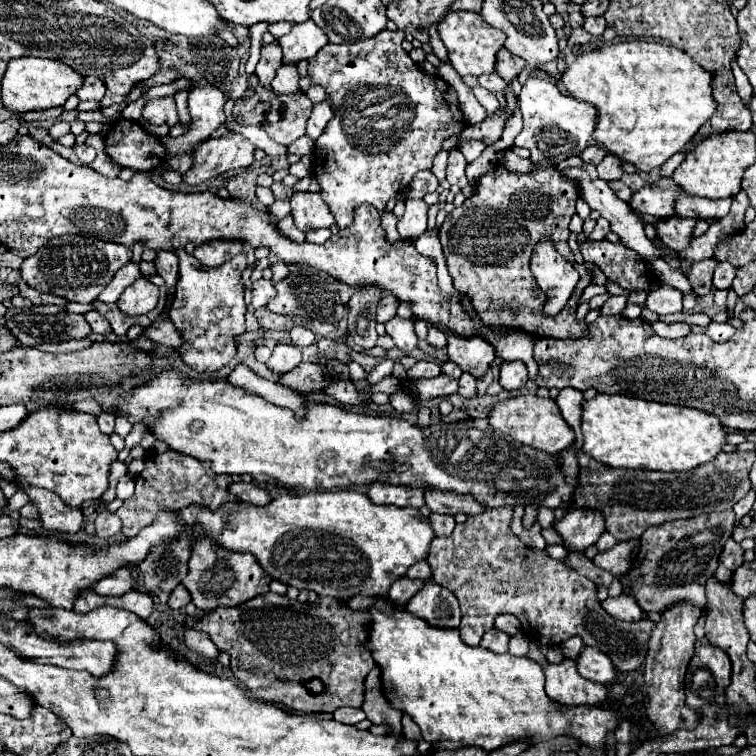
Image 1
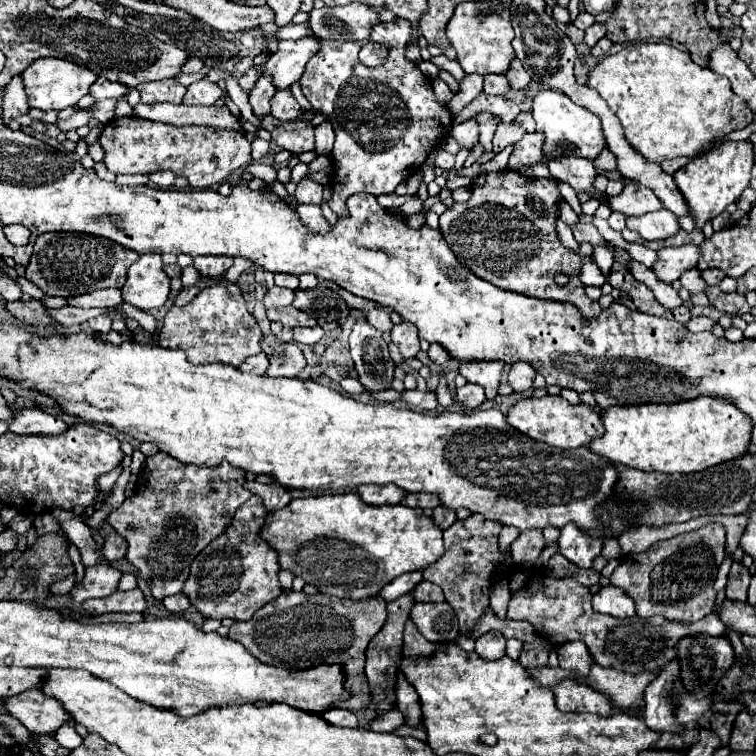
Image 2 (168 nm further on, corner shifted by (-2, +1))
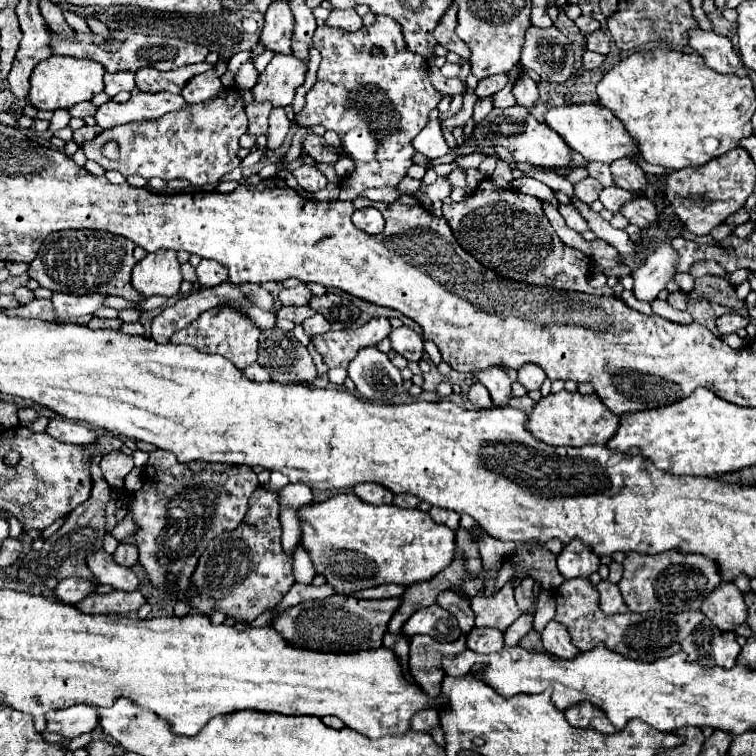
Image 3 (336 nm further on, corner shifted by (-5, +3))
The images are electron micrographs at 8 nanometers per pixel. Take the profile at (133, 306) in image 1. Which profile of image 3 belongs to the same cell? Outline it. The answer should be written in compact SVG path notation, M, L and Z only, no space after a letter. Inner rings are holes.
M175 251L149 253L133 267L131 283L135 291L143 297L177 295L181 285L181 271L179 271L179 261Z

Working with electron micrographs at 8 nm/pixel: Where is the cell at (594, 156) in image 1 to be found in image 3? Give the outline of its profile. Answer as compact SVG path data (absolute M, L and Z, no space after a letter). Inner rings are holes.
M619 159L619 161L613 161L611 163L611 173L613 173L613 179L619 187L625 187L625 189L633 189L633 191L645 191L647 187L647 179L645 179L645 173L643 169L639 169L633 161L629 159Z

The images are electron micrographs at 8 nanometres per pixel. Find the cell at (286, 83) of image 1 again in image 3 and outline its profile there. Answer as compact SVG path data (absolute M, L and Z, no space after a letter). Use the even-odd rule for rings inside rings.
M273 109L269 115L269 131L267 131L267 149L277 149L285 135L289 133L289 125L291 121L287 119L285 109Z

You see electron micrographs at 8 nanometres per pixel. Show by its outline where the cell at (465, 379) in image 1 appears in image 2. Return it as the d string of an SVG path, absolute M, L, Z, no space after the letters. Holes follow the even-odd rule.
M466 383L464 387L460 387L456 391L456 395L458 395L458 401L468 409L478 409L486 401L484 389L480 385L474 385L474 383Z

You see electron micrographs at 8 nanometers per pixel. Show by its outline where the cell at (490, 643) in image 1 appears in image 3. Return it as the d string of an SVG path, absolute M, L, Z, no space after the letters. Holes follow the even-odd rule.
M473 627L467 635L467 649L475 653L499 653L503 649L503 633L491 627Z

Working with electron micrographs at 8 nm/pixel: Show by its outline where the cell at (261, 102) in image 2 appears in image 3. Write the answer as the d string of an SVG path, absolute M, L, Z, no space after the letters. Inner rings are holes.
M263 101L259 105L251 103L245 107L247 119L249 119L249 133L255 133L255 135L267 133L267 121L269 121L271 109L273 109L273 105L267 105L267 101Z

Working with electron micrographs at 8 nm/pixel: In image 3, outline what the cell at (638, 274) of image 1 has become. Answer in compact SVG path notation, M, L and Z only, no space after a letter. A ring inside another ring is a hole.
M561 205L561 207L559 207L559 213L563 215L565 223L567 223L571 229L575 229L577 233L585 233L585 231L589 231L589 225L587 225L585 217L583 217L573 205Z

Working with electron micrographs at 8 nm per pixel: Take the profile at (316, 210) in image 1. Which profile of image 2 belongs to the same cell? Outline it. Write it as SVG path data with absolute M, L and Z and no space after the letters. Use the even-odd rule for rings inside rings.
M302 177L302 181L296 187L296 201L298 203L312 203L312 205L320 205L322 203L322 185L316 183L310 177Z

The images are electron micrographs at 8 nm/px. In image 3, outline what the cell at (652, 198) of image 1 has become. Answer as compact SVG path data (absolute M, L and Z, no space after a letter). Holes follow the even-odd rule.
M609 187L609 189L603 189L601 195L599 195L599 201L605 205L605 209L617 213L627 201L633 201L633 199L641 199L643 193L635 193L635 191L627 191L627 189L621 189L621 187Z

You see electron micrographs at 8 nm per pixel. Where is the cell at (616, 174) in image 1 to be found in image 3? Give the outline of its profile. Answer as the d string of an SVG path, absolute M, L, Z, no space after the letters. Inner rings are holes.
M587 177L587 179L579 181L579 183L575 183L575 195L587 205L591 205L599 197L601 191L603 191L603 185L593 177Z

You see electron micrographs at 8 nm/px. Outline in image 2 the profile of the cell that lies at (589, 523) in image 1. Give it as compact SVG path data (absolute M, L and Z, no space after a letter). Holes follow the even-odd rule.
M568 523L562 529L562 535L558 539L558 551L564 555L570 563L574 563L580 569L590 569L596 555L602 551L602 539L592 539L584 535L574 523Z

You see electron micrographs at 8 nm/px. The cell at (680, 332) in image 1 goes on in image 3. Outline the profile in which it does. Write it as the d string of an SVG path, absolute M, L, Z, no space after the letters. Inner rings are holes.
M739 313L721 315L721 317L717 319L717 329L719 329L719 333L727 335L727 333L737 333L737 331L743 329L747 323L749 323L749 319L743 317L743 315L739 315Z

